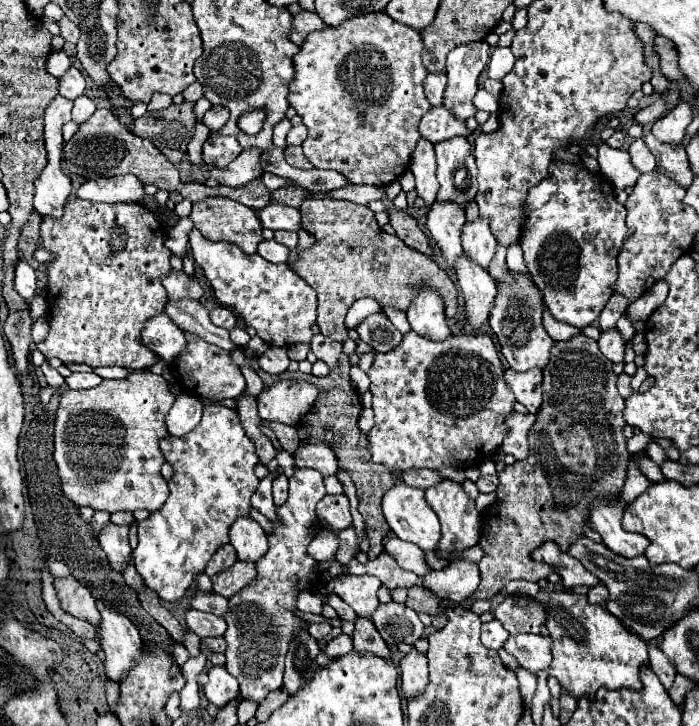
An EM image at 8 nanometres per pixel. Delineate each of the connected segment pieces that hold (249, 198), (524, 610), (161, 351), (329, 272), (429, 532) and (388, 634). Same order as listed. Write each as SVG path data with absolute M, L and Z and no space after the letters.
M101 108L95 110L95 114L79 126L77 134L65 142L63 146L63 166L69 168L71 172L85 176L85 178L97 178L97 176L117 176L117 174L133 174L137 176L143 184L157 184L157 188L167 188L171 192L182 192L183 198L196 202L209 196L227 196L233 198L241 204L247 204L253 210L263 208L269 204L271 192L263 186L261 180L253 180L243 188L229 188L229 186L209 187L198 183L183 184L177 168L163 156L149 140L143 140L129 132L115 116L111 110Z
M507 596L497 608L495 618L503 624L509 634L521 632L539 632L541 624L545 622L545 612L539 600L527 596Z
M165 314L149 320L141 330L141 338L167 364L173 364L173 360L177 360L177 352L181 352L187 344L185 332L177 324L173 324L173 320L169 320L169 316Z
M303 200L301 204L303 228L317 238L311 250L299 254L293 270L317 292L317 324L321 334L345 342L349 338L345 328L345 314L349 306L361 296L375 298L381 306L393 306L407 312L407 270L411 286L427 286L443 296L445 314L453 318L457 312L457 288L449 274L441 270L429 256L409 248L397 236L383 232L375 214L367 206L349 200Z
M395 484L391 490L385 492L383 496L383 514L385 520L389 524L389 528L405 542L413 542L417 544L421 550L435 550L439 540L441 540L441 526L439 526L439 518L437 514L429 508L429 504L425 502L423 490L421 488L413 488L407 484Z
M399 602L379 604L379 608L373 612L371 620L373 620L375 628L379 630L381 638L389 646L397 646L401 642L415 644L425 634L423 632L425 626L419 620L419 614Z

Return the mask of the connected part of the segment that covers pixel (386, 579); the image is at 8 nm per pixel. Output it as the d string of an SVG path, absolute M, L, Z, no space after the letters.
M381 552L375 560L369 560L367 564L361 564L357 560L351 560L349 564L350 574L371 574L377 576L381 580L381 584L389 590L399 588L399 586L415 586L421 582L421 578L415 572L407 572L403 570L393 556L389 556L387 552Z

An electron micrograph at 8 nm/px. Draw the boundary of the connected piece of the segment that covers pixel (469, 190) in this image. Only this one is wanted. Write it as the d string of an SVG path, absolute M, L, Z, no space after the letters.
M451 138L435 144L435 154L437 154L437 180L441 186L437 192L437 202L441 204L453 202L465 208L469 202L475 200L477 194L477 168L475 158L471 154L471 144L467 142L467 138Z

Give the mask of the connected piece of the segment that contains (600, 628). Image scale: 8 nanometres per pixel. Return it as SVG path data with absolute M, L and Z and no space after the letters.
M553 592L547 602L547 628L553 638L553 662L549 666L549 674L555 676L561 684L561 688L571 694L577 702L581 698L589 700L589 704L595 702L595 694L599 688L607 690L619 690L619 688L631 688L641 690L641 670L647 666L647 644L633 636L607 608L603 606L591 606L585 596L577 596L573 592Z

